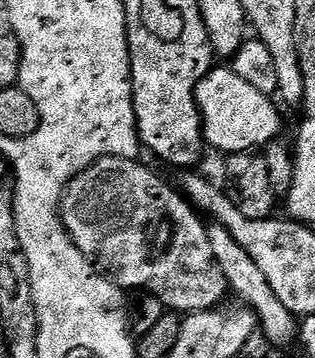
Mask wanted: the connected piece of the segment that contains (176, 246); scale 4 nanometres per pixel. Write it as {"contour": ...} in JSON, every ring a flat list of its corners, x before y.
{"contour":[[105,156,83,169,65,186,61,196,61,220,73,245,118,288,141,288,137,290,157,296,166,309,178,314,208,312,216,309,227,293,225,275,219,270,211,242,207,242,206,221,174,185,173,188,137,160]]}

